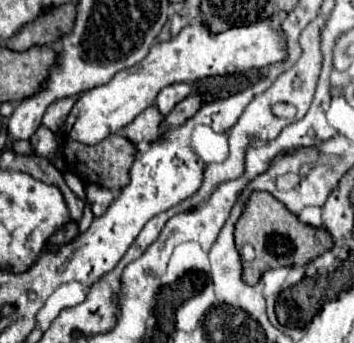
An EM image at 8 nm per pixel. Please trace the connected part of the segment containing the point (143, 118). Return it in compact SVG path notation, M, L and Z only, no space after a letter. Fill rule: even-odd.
M150 106L148 110L144 110L130 126L126 126L126 136L138 144L142 140L146 142L160 142L162 140L162 130L160 130L160 124L164 120L164 114L156 108L156 106Z

